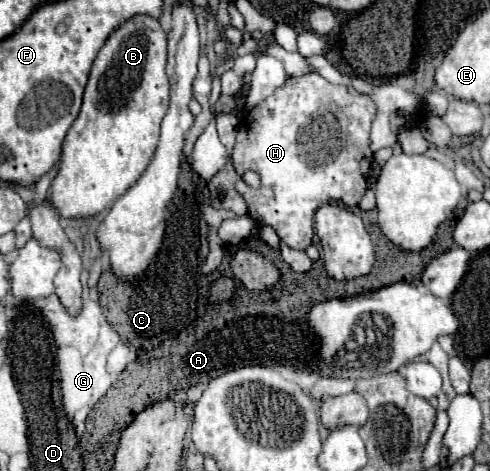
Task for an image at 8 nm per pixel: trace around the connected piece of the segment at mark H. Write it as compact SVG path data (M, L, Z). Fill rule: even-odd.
M318 73L302 77L290 77L272 97L252 109L236 135L236 147L232 153L238 175L244 171L256 171L260 175L260 187L250 187L238 179L236 191L244 197L250 209L250 217L260 225L270 225L276 235L292 249L304 251L312 243L314 213L328 201L340 201L344 205L358 205L368 189L368 163L372 161L370 149L370 125L376 117L376 103L366 95L352 95L346 87L334 85Z

